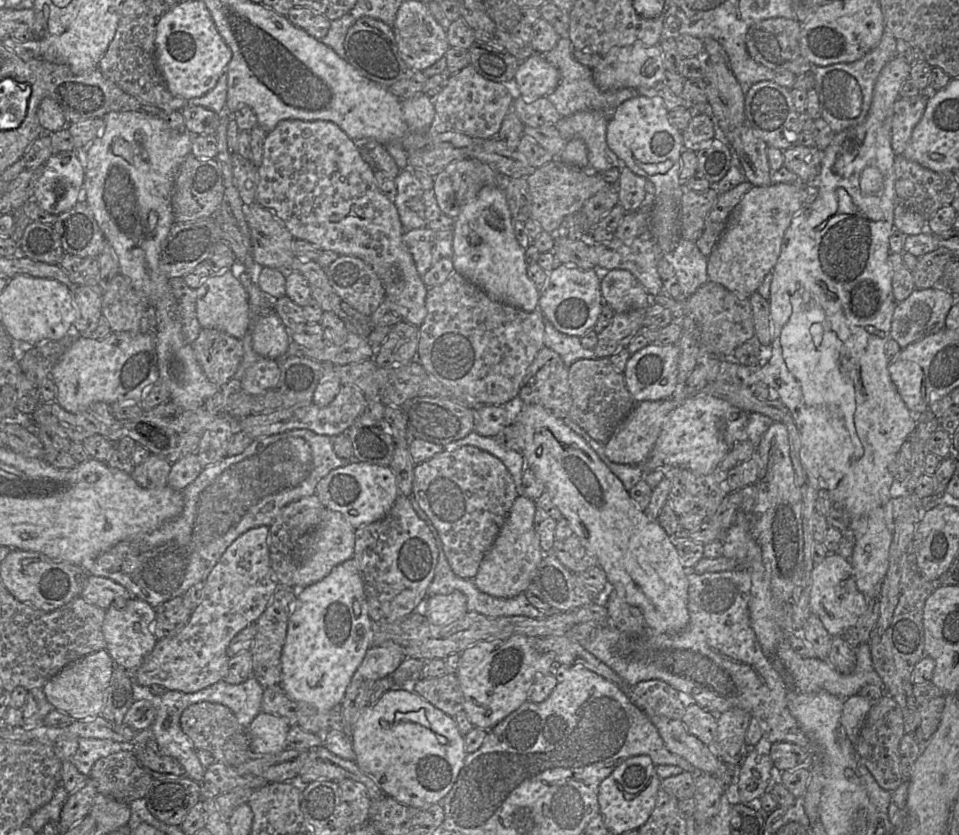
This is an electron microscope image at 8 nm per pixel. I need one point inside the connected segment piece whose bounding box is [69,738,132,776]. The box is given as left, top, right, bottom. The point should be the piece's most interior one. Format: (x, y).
(89, 750)

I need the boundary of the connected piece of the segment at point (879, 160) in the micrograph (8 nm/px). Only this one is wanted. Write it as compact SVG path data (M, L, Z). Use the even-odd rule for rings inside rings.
M896 56L893 60L888 62L880 72L873 90L873 98L870 109L865 120L857 126L848 128L842 132L836 133L833 140L828 147L823 151L822 161L820 165L819 174L816 180L816 186L818 188L817 198L810 205L804 205L792 219L788 229L786 230L779 257L772 270L772 280L770 285L769 295L769 314L770 314L770 335L771 335L771 355L768 362L763 366L744 366L739 364L732 364L722 357L710 357L710 354L705 350L700 350L698 353L698 364L693 369L692 373L687 378L685 385L690 388L704 388L705 385L711 382L728 382L735 385L741 385L744 387L751 387L757 383L764 383L768 389L773 389L777 392L779 399L784 406L788 409L791 417L794 421L795 427L798 431L801 442L801 458L804 464L808 467L809 471L814 477L820 481L820 486L826 488L835 504L841 505L850 515L849 532L854 538L854 548L849 561L852 566L853 577L856 583L857 589L864 594L864 596L878 596L879 589L889 566L889 549L893 540L893 524L888 524L885 519L885 506L890 501L891 487L894 482L892 473L890 472L890 465L895 461L895 458L902 446L902 444L909 440L909 436L915 432L917 427L916 416L910 412L900 394L897 391L895 384L893 383L888 366L889 361L886 356L886 344L890 339L891 323L895 306L893 290L892 290L892 268L888 261L890 255L889 250L889 238L894 228L894 209L897 201L895 193L895 170L894 162L896 155L893 152L891 146L891 131L893 120L893 106L899 99L900 89L902 84L910 79L911 65L906 63L902 57ZM866 167L876 167L880 170L883 176L883 184L881 189L872 196L864 196L861 193L859 185L859 177L863 169ZM844 188L852 200L853 212L847 214L840 214L838 210L837 189ZM815 324L821 324L823 328L823 337L820 345L816 346L812 341L810 334L810 327ZM868 327L874 327L879 331L883 331L885 336L879 337L875 334L868 332Z

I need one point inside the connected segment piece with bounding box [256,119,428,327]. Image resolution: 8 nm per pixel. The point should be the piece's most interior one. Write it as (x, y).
(313, 178)

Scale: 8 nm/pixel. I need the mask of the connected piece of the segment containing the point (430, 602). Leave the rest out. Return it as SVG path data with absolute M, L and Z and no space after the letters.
M460 591L433 595L425 598L414 611L424 615L433 625L446 626L467 613L466 596Z

